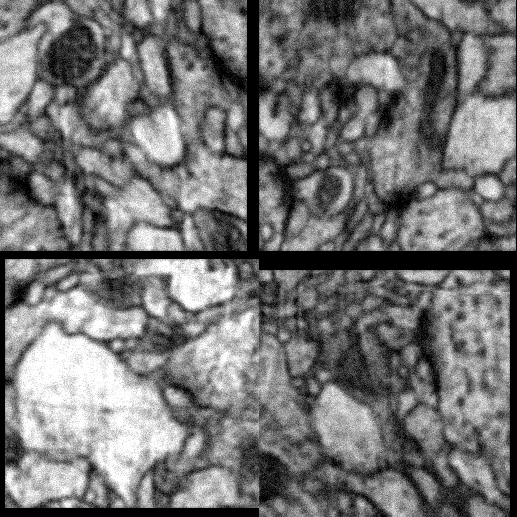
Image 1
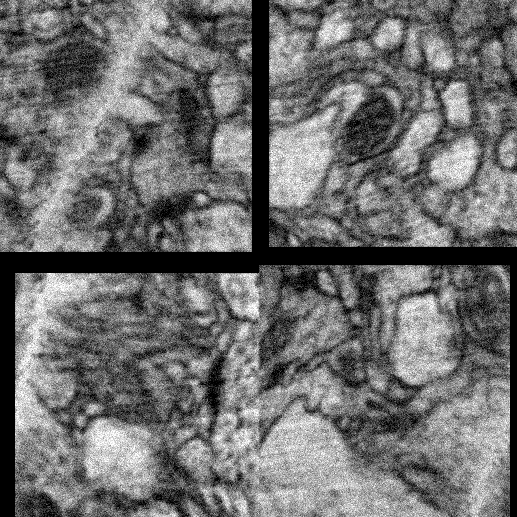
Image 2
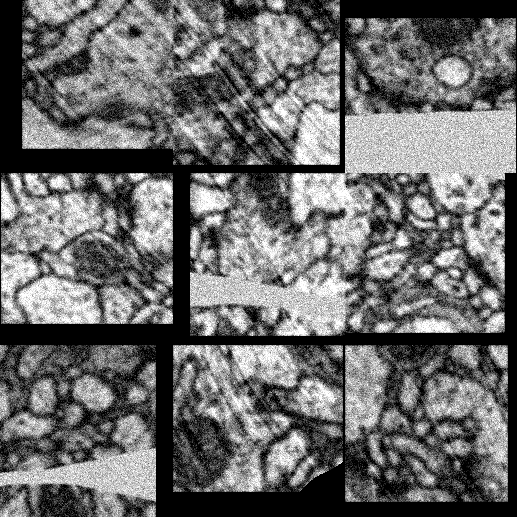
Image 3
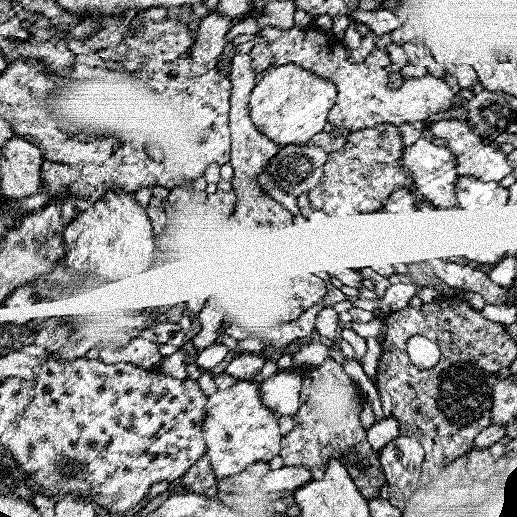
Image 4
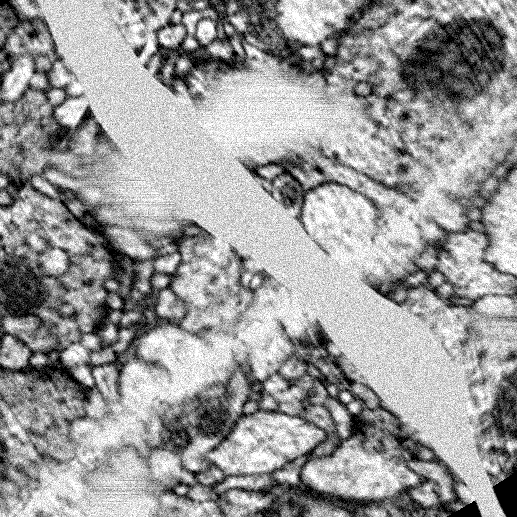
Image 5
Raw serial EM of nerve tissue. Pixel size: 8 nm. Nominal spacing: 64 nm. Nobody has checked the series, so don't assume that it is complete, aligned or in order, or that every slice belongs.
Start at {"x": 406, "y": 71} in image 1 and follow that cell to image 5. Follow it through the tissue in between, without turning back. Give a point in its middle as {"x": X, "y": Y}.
{"x": 20, "y": 138}

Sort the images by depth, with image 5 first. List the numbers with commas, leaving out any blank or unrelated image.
5, 4, 3, 2, 1

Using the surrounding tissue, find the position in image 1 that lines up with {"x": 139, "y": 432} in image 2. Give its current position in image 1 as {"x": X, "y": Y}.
{"x": 366, "y": 399}

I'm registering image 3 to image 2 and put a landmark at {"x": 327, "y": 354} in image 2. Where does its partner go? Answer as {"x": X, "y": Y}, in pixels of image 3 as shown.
{"x": 311, "y": 64}

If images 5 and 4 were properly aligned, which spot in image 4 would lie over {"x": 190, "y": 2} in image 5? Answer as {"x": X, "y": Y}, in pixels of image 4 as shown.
{"x": 201, "y": 387}

